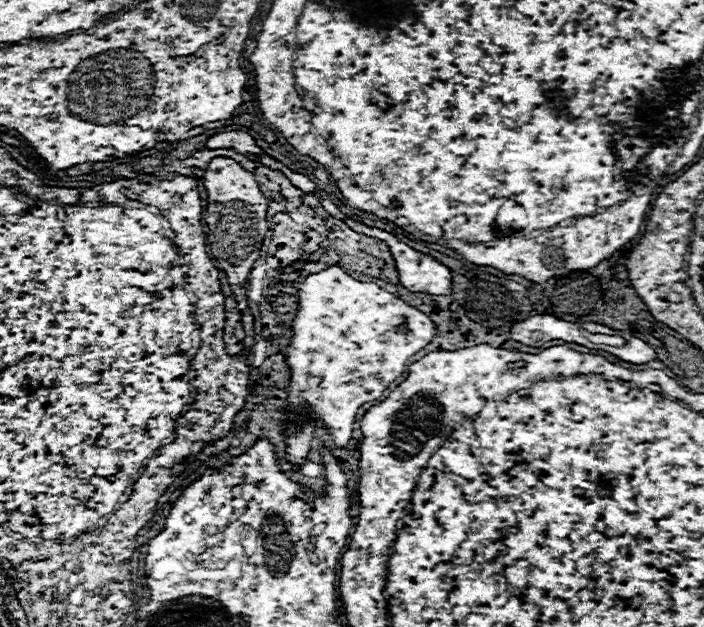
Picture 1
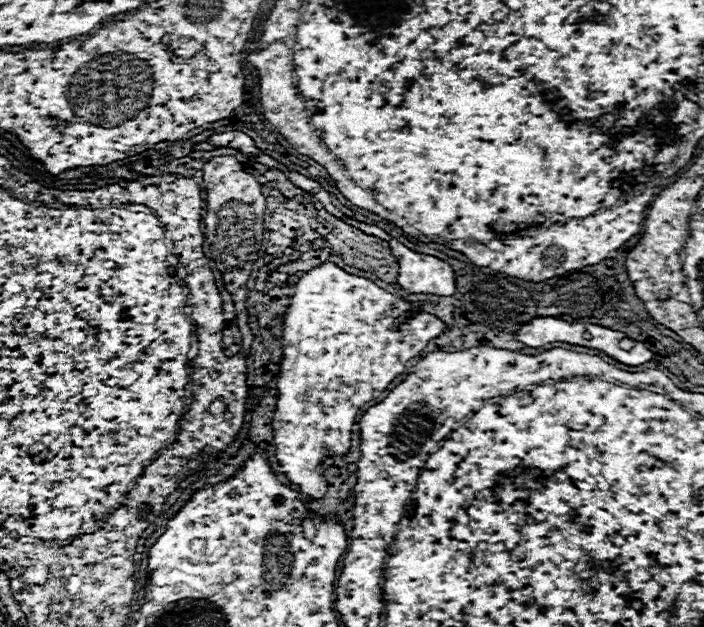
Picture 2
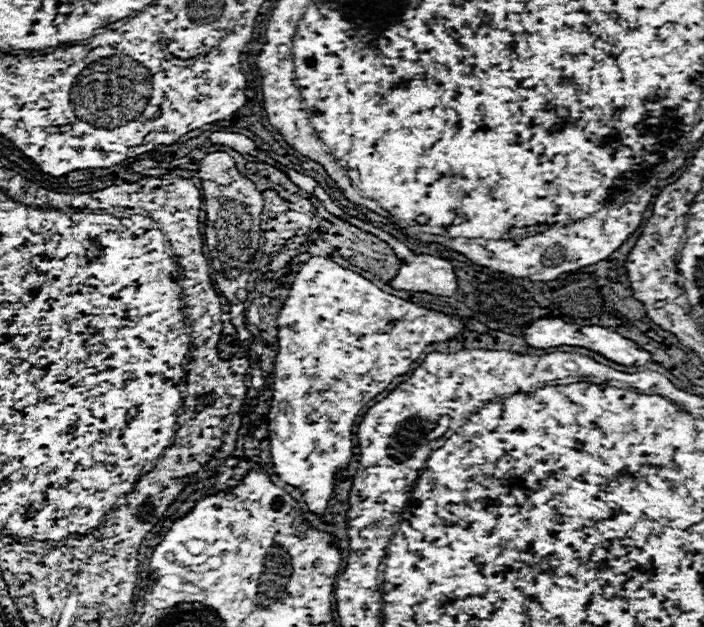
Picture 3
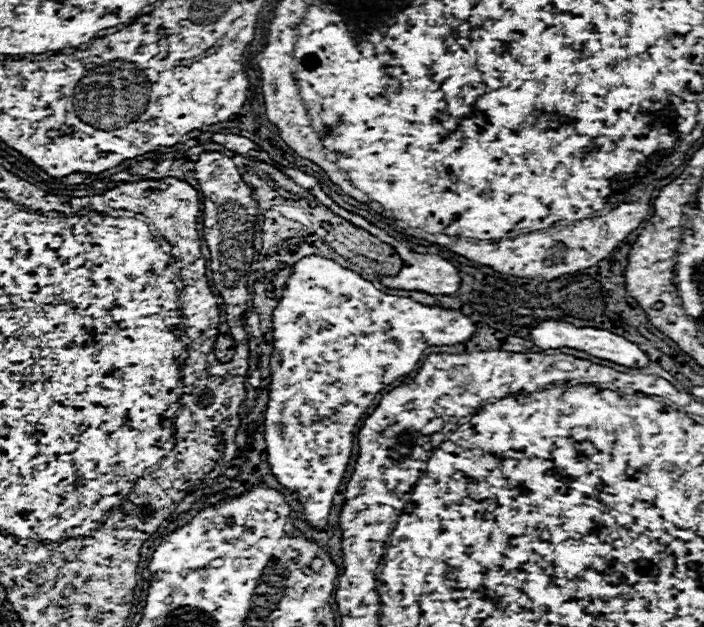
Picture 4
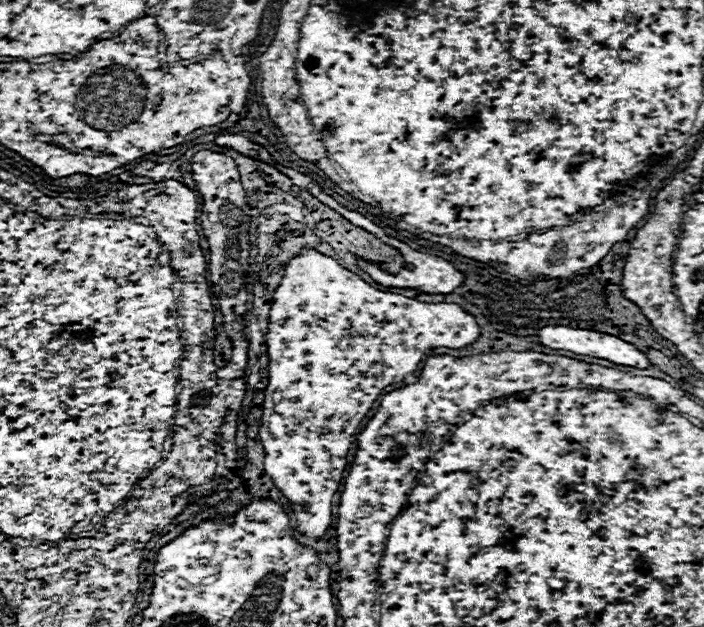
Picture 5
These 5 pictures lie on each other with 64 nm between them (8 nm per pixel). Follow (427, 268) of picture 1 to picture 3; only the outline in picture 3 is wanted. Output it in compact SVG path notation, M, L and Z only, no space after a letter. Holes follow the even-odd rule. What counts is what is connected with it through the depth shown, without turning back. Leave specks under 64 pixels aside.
M416 254L414 262L402 260L400 274L390 282L390 286L406 292L452 296L458 288L458 280L448 260L428 254Z

